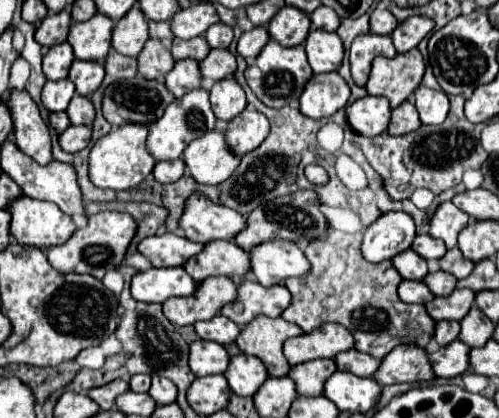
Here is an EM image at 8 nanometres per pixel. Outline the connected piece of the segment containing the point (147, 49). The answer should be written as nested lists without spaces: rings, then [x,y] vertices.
[[[148,40],[138,56],[138,72],[148,80],[164,80],[174,62],[170,50],[160,40]]]

